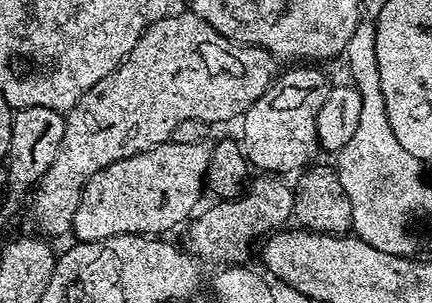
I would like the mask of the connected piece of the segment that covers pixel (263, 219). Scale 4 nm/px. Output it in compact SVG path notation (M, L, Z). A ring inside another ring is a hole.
M262 173L257 177L259 179L256 180L257 178L255 178L253 180L252 186L247 190L243 198L237 201L215 202L215 207L210 207L207 211L205 209L199 210L189 220L190 244L188 244L188 250L191 255L202 261L207 259L210 263L218 263L217 265L245 264L247 262L246 258L250 255L250 250L254 247L254 242L256 242L256 247L256 244L263 237L269 237L283 230L289 224L286 222L291 222L294 219L294 187L282 180L285 178L274 173Z

